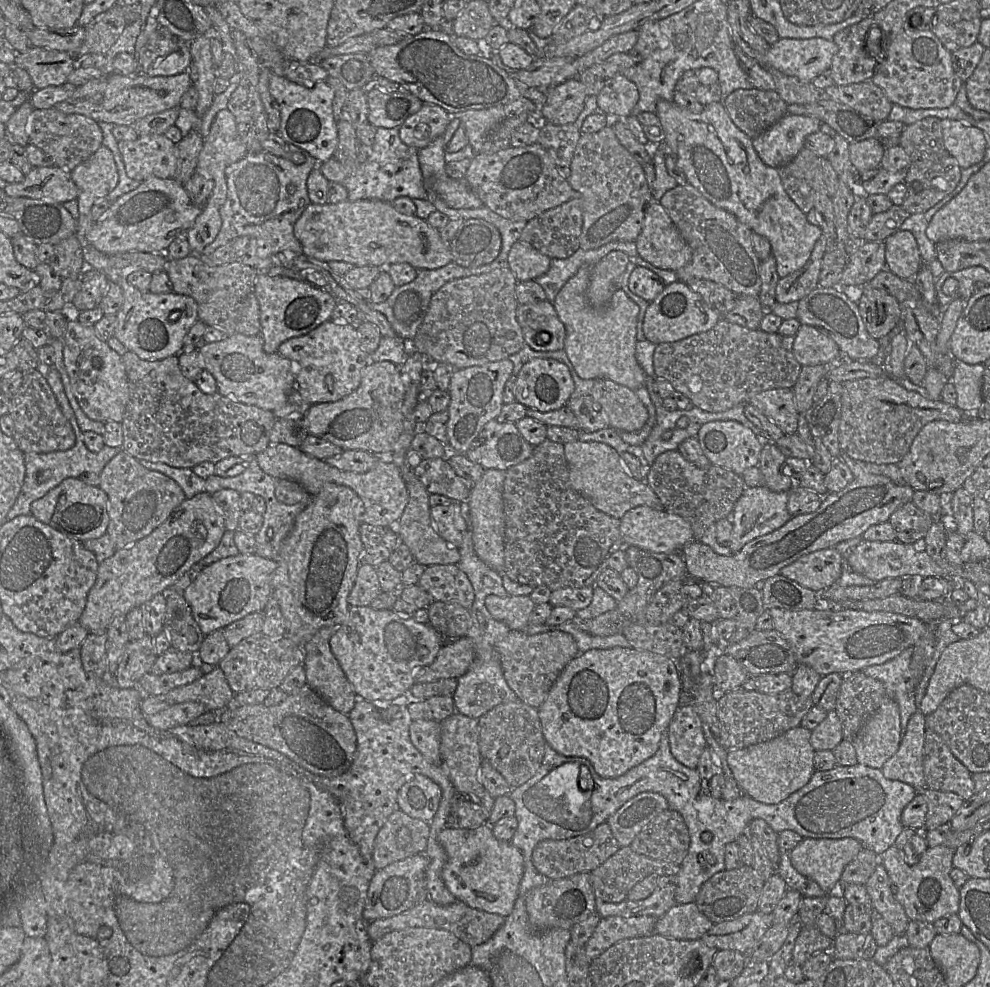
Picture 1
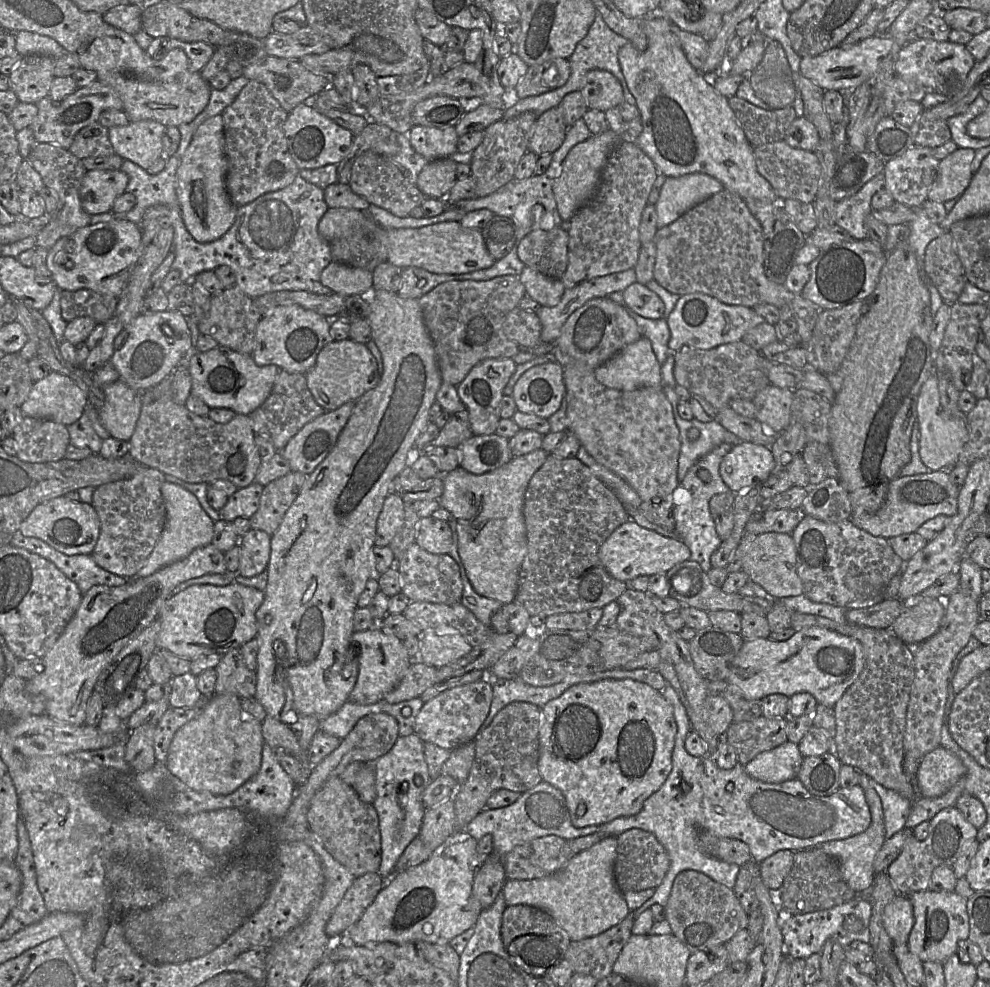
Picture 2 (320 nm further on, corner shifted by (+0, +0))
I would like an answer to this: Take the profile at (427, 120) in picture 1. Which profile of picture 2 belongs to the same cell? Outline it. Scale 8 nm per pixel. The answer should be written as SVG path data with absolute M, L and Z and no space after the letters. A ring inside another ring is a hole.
M414 125L407 136L414 150L428 161L448 158L458 151L459 136L454 126Z

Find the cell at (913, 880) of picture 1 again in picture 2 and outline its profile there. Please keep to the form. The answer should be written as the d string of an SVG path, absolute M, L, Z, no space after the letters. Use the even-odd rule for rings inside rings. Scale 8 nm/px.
M931 890L915 892L909 896L913 906L914 925L908 939L909 950L922 962L943 963L957 953L958 941L969 936L967 899L956 892L935 892Z

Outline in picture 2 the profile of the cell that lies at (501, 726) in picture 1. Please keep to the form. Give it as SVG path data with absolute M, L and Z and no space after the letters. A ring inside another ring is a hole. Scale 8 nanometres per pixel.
M513 702L502 708L494 717L490 725L485 728L481 733L475 737L475 758L470 769L469 775L462 785L459 785L454 796L454 808L456 815L456 832L463 833L466 826L483 810L486 808L486 803L489 797L499 789L507 789L519 793L524 793L531 788L535 787L542 781L541 774L539 772L539 731L541 727L541 708L528 703L528 702Z

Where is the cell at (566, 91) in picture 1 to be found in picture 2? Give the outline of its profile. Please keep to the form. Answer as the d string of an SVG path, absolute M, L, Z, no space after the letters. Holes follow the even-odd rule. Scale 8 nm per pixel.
M561 107L547 110L538 116L528 150L537 156L553 154L563 144L567 130Z

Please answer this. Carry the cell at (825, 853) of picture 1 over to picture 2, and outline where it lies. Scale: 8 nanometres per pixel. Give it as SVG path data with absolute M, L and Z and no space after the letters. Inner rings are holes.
M869 787L865 791L865 798L871 812L871 824L864 832L846 839L828 841L815 847L811 847L820 848L826 854L836 857L839 860L840 870L844 880L856 893L872 887L875 877L873 862L878 851L886 840L881 799L872 787Z

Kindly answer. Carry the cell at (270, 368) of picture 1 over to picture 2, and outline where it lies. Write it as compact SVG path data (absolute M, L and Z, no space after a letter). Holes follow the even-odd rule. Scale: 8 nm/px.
M222 346L206 352L192 350L187 358L187 368L192 381L191 394L199 397L210 408L229 408L243 415L250 415L263 404L280 370L273 364L258 366L252 355Z

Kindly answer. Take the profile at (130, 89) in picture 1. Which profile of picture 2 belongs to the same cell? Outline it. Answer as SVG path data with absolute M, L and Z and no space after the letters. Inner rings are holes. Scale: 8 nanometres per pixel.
M98 80L86 87L78 88L61 101L54 101L50 96L42 98L37 104L38 113L30 126L37 143L51 143L68 149L76 134L84 127L99 120L101 113L107 110L123 110L123 102L119 94L110 86L104 85Z

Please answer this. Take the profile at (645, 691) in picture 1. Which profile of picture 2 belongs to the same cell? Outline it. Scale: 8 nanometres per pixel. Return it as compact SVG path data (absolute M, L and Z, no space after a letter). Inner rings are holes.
M604 679L590 683L579 683L568 688L560 697L551 700L541 708L539 731L539 772L542 781L562 792L570 812L571 822L576 828L602 825L619 817L638 814L644 802L664 784L672 769L672 753L677 734L677 724L672 705L661 691L632 679Z

